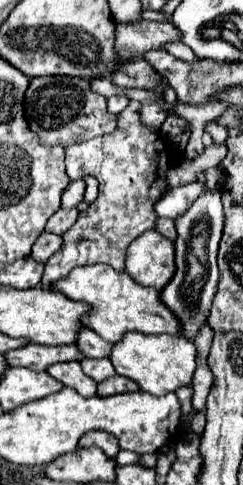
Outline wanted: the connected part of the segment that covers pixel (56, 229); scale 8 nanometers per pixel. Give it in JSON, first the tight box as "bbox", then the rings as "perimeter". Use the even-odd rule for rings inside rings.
{"bbox":[45,208,79,234],"perimeter":[[[71,208],[71,210],[57,210],[49,220],[47,220],[47,226],[45,230],[51,232],[51,234],[63,234],[65,230],[69,230],[75,222],[77,222],[77,216],[79,216],[79,210],[77,208]]]}

